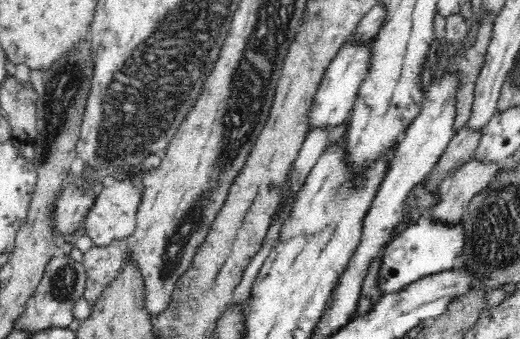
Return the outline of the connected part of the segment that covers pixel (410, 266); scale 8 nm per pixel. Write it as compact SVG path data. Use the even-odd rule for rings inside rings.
M421 215L416 221L409 223L386 247L385 260L387 260L387 265L383 269L385 294L395 292L401 287L424 277L424 275L457 267L460 257L465 251L465 238L464 217L449 223L442 221L442 219Z

